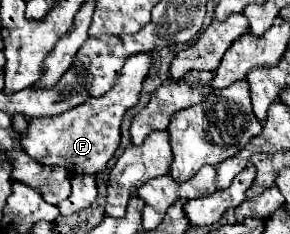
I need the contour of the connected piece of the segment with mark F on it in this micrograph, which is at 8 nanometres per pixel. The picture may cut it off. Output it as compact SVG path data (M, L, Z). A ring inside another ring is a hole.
M135 53L127 57L123 71L115 85L101 97L89 97L85 103L61 113L57 117L33 119L21 137L23 151L33 157L41 165L57 165L69 169L71 175L95 175L103 171L109 159L115 155L119 147L119 127L127 109L131 109L139 101L139 93L143 89L143 81L149 75L151 53Z

